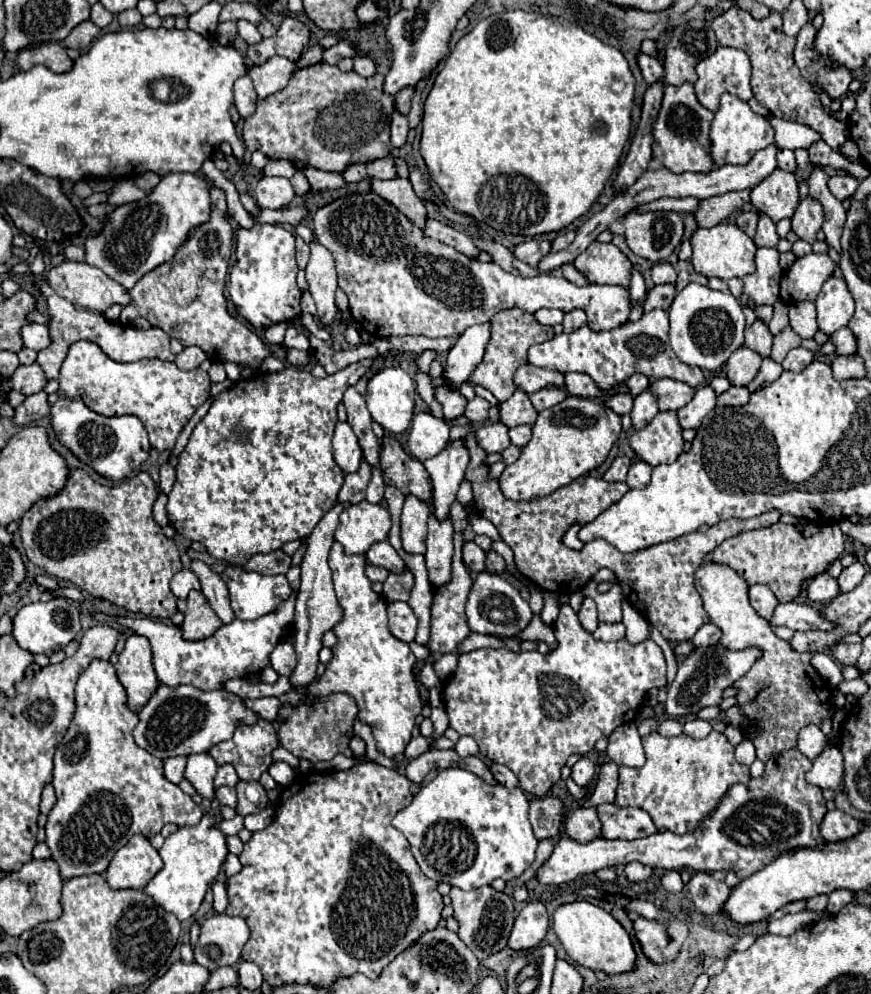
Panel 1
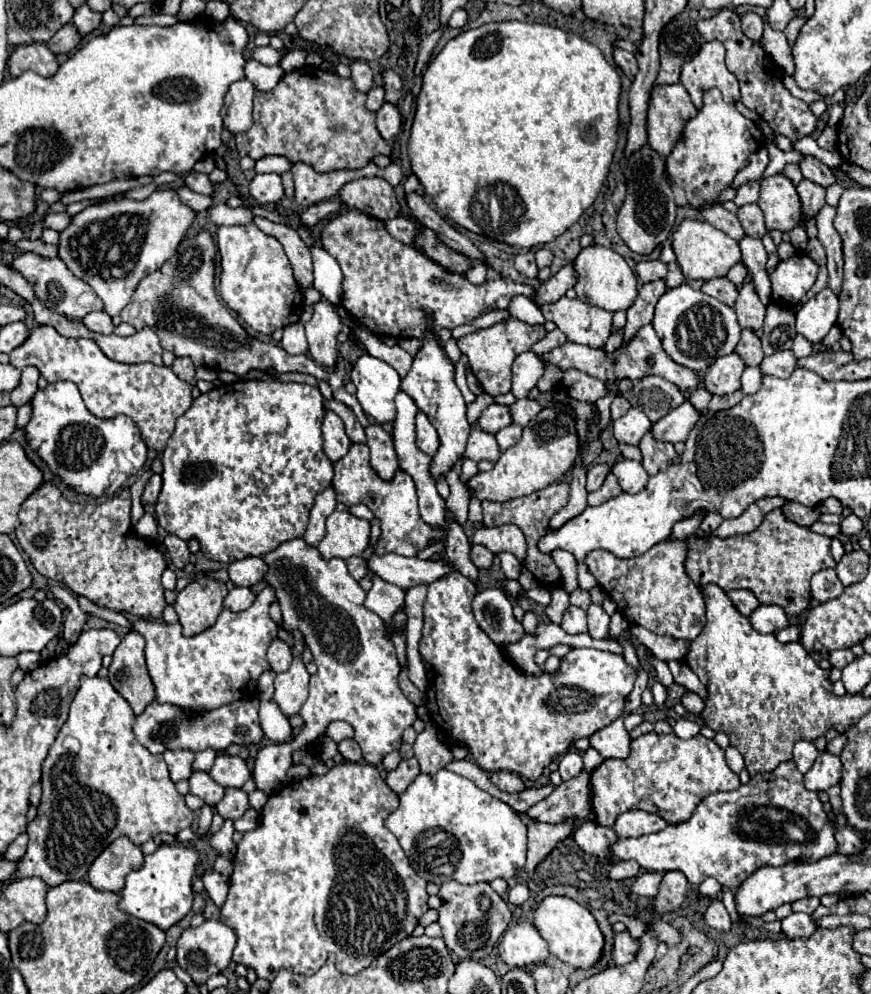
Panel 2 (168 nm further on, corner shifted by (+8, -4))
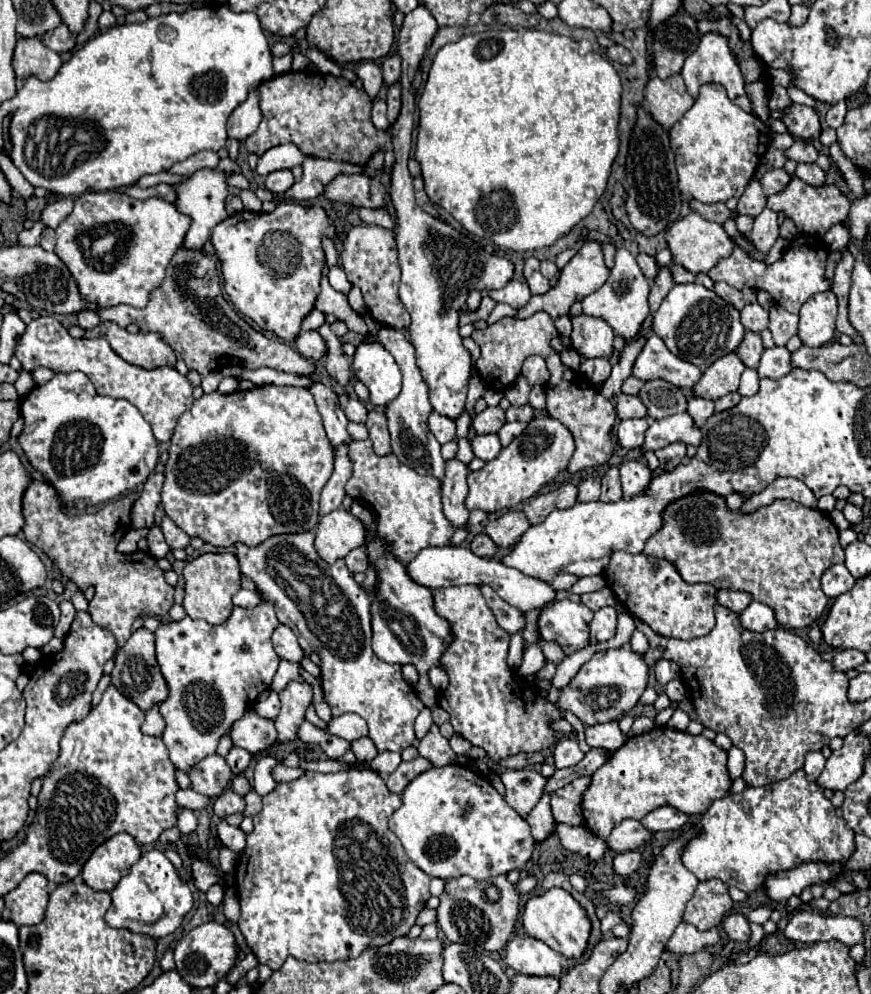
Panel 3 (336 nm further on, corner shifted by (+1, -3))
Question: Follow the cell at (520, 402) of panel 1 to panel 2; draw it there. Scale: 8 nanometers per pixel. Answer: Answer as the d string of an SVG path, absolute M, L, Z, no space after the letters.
M492 403L478 419L480 429L484 429L486 433L498 433L500 429L512 425L512 415L510 415L510 407L508 405L498 405Z

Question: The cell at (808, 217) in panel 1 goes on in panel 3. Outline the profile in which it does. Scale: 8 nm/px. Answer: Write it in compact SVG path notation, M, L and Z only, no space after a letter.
M797 164L797 170L795 170L795 176L799 176L803 182L811 184L811 186L823 186L825 184L825 172L815 164Z

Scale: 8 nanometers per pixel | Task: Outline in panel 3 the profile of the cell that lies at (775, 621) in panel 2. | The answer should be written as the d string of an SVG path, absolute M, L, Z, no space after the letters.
M751 602L741 614L741 626L751 632L763 632L763 630L775 630L775 614L769 606L763 606L761 602Z

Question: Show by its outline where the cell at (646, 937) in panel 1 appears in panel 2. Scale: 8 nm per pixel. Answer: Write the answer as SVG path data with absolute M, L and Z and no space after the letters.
M628 931L616 933L614 949L612 949L614 963L616 965L628 965L636 959L636 953L638 953L638 941Z

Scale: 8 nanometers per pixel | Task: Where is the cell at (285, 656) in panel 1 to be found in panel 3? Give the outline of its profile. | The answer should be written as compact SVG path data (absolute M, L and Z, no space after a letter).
M279 624L271 636L271 642L275 646L275 652L279 654L279 658L287 658L291 662L299 662L303 658L303 650L297 642L297 636L295 632L285 626L285 624Z

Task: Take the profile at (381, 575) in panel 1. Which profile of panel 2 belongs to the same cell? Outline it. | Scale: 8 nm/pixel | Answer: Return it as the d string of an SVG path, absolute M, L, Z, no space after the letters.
M350 557L346 563L348 563L350 575L352 575L356 581L360 581L362 577L366 577L366 575L370 573L370 569L368 569L368 565L366 565L366 561L364 561L362 557Z

